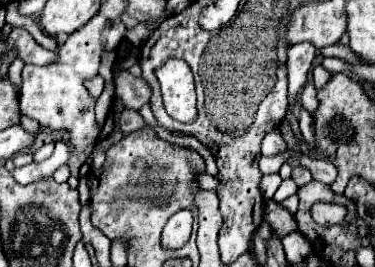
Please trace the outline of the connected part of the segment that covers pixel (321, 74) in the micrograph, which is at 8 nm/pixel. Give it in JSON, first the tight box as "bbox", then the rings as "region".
{"bbox":[314,65,332,91],"region":[[[322,65],[314,67],[314,87],[316,87],[316,91],[320,91],[330,81],[330,77],[332,77],[332,73],[328,73]]]}

